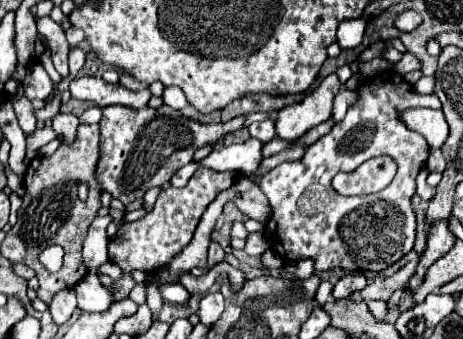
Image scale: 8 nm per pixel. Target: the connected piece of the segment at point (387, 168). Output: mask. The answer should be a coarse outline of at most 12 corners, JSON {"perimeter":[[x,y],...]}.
{"perimeter":[[372,158],[352,172],[338,172],[338,194],[384,190],[396,166],[392,158]]}

